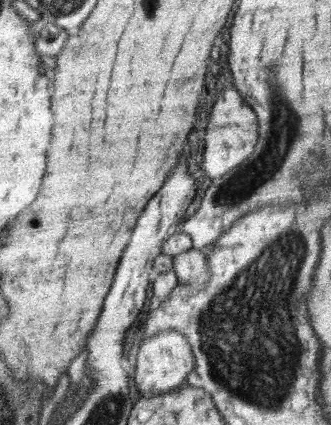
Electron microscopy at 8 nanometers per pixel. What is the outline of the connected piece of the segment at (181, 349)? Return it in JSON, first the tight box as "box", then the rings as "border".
{"box":[133,330,195,396],"border":[[[164,330],[148,338],[133,354],[136,361],[134,382],[143,396],[162,395],[177,389],[195,369],[195,357],[190,343],[179,330]]]}

